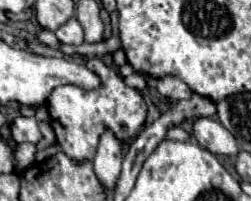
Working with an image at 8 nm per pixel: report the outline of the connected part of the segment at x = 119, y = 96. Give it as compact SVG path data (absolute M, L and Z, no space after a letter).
M100 58L88 59L86 66L102 80L100 88L82 90L74 84L66 84L54 88L48 98L48 114L50 124L56 132L56 140L60 148L74 160L94 158L98 136L104 128L112 128L114 134L124 142L134 138L146 120L146 102L136 88L126 86L114 69L104 64Z

